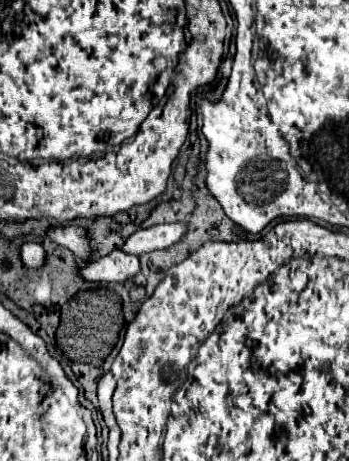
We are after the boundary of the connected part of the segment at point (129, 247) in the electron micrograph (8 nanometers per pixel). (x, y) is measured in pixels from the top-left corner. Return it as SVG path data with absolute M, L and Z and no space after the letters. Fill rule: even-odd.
M162 223L148 229L138 229L132 237L128 237L122 251L132 255L144 255L148 251L168 249L170 245L182 241L186 231L188 231L186 223Z

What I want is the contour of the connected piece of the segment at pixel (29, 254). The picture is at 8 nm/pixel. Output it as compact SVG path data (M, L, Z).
M24 243L20 247L20 259L26 269L40 269L46 265L46 251L38 243Z

